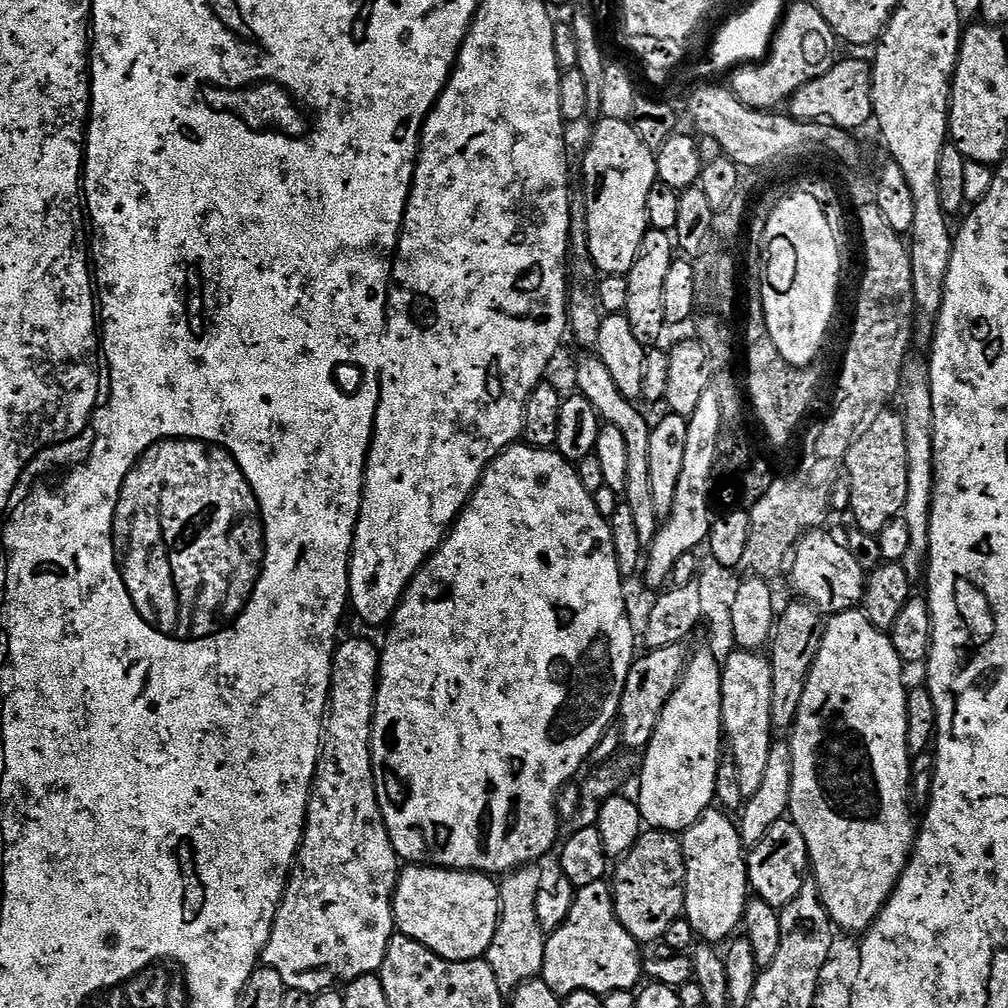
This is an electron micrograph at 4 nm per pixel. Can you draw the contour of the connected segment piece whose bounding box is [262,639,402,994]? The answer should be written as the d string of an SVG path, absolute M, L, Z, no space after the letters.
M341 639L336 653L332 656L332 688L328 692L328 710L322 733L320 761L316 763L316 778L312 781L312 790L308 798L308 819L304 821L304 836L300 839L298 863L293 867L292 874L288 878L288 887L284 890L284 898L280 902L280 907L276 909L276 920L272 923L272 933L262 953L263 963L269 968L278 970L285 989L293 988L315 994L335 989L345 982L356 980L359 976L379 973L382 962L386 958L388 944L394 935L392 896L396 893L396 882L402 871L402 864L392 848L388 837L388 827L384 825L384 819L380 813L376 797L376 783L372 773L372 714L376 707L376 681L380 674L380 654L381 649L377 645L375 648L368 640Z

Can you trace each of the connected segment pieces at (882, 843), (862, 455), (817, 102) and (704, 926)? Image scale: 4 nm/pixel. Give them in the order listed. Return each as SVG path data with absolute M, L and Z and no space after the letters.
M853 610L850 612L838 612L829 615L822 628L822 635L818 641L818 647L816 649L816 657L812 663L812 668L808 672L808 681L804 683L804 693L802 694L802 702L798 706L796 723L793 724L790 729L790 735L792 735L792 737L790 737L790 743L792 745L792 785L790 786L790 802L788 803L790 819L792 823L798 826L798 830L802 830L802 838L806 838L806 842L808 843L810 872L814 877L816 891L820 893L820 901L824 904L824 909L827 910L828 916L831 918L833 925L844 934L863 934L872 927L873 922L878 918L878 914L883 910L884 905L888 903L892 893L895 892L896 884L900 880L900 875L904 873L904 868L908 865L908 857L912 854L914 841L918 835L914 824L912 828L912 812L908 809L908 761L910 761L910 755L907 748L907 700L909 689L907 687L904 688L904 671L906 671L906 665L904 661L900 659L900 655L894 650L891 635L889 635L887 631L880 631L872 625L863 611Z
M885 410L870 422L870 430L848 448L843 467L850 490L850 512L856 515L855 527L879 534L892 519L899 517L906 502L907 450L904 417L899 411Z
M866 59L864 60L844 60L833 64L830 70L826 70L826 74L822 74L818 78L814 78L810 82L806 82L806 86L802 86L792 95L790 101L790 115L796 120L808 121L810 123L832 124L836 128L845 130L857 130L863 126L867 120L873 119L872 114L872 65Z
M716 811L705 812L682 833L686 873L683 915L700 940L727 941L733 935L731 932L741 927L744 908L750 899L750 885L746 845L740 839L737 821Z

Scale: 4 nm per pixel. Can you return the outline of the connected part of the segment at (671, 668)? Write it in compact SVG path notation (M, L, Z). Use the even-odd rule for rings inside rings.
M683 643L654 648L645 651L645 656L640 654L633 659L618 713L618 728L620 724L620 736L624 739L625 749L643 750L648 747L658 718L674 690L680 685L680 677L683 676L690 659L690 652L684 648L686 647Z

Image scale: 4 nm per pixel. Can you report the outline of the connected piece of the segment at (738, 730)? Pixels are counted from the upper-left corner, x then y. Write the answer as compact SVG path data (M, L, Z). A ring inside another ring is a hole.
M732 650L722 664L720 674L722 678L722 722L724 723L723 735L726 744L732 747L732 760L736 763L736 780L740 783L741 797L747 798L762 786L762 778L766 775L766 762L770 762L772 745L774 743L774 729L772 726L772 707L770 694L772 693L772 661L767 655L760 652L745 652Z

